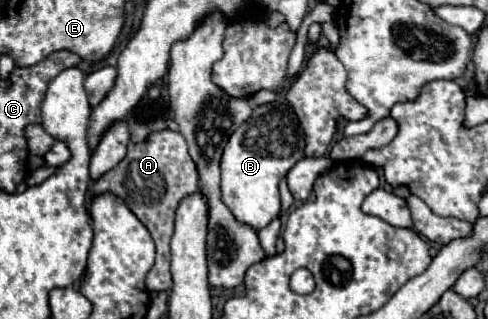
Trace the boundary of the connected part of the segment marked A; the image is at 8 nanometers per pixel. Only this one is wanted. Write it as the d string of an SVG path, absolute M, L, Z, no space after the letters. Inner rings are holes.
M161 130L151 132L143 142L131 144L127 156L107 174L103 174L91 186L91 198L101 194L115 194L121 198L127 208L143 222L143 226L151 232L157 244L157 260L155 266L147 274L147 290L149 292L163 292L173 286L171 280L171 254L169 254L169 240L173 236L173 220L175 220L175 206L179 198L191 194L199 188L199 174L197 166L187 152L187 142L181 132Z

